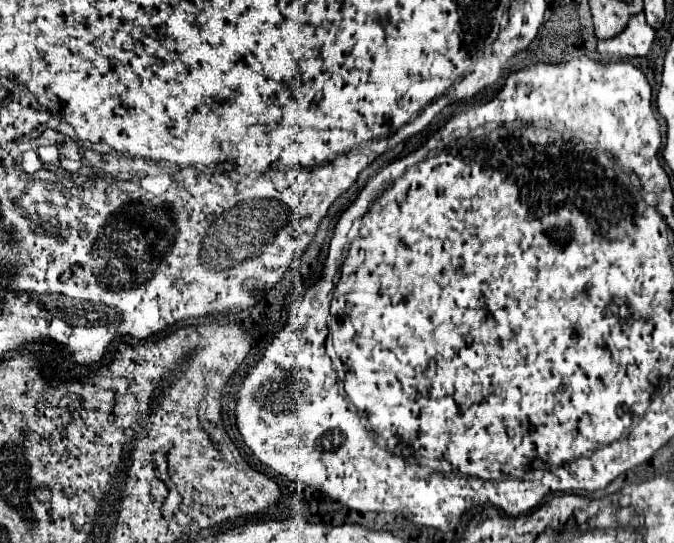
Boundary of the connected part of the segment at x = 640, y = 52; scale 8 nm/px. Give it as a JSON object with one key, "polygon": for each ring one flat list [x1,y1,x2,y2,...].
{"polygon":[[644,13,630,17,624,31,610,39,598,39,600,53,612,53,618,57,644,57,654,41,654,29,646,23]]}

